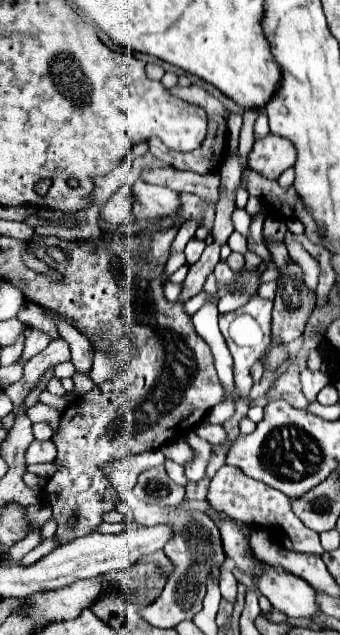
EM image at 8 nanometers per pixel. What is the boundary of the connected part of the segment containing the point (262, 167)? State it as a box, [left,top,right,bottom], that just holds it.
[248,134,296,180]

